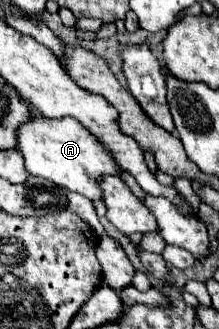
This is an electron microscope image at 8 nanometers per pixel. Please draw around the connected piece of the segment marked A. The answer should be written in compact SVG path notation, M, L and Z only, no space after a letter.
M32 113L28 121L24 121L16 131L18 145L16 149L24 157L24 167L28 173L44 177L64 189L76 191L88 199L100 199L102 193L98 189L98 179L102 175L120 175L120 167L108 157L108 151L96 141L96 137L86 131L82 123L72 117L48 119Z

